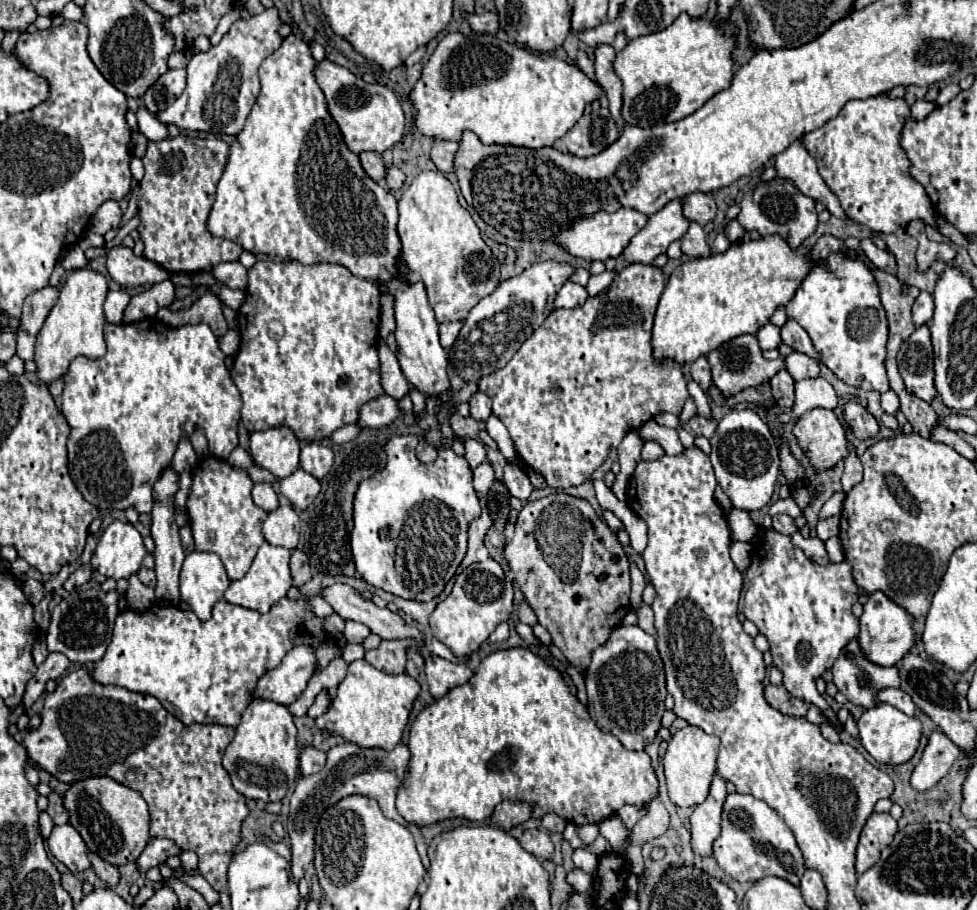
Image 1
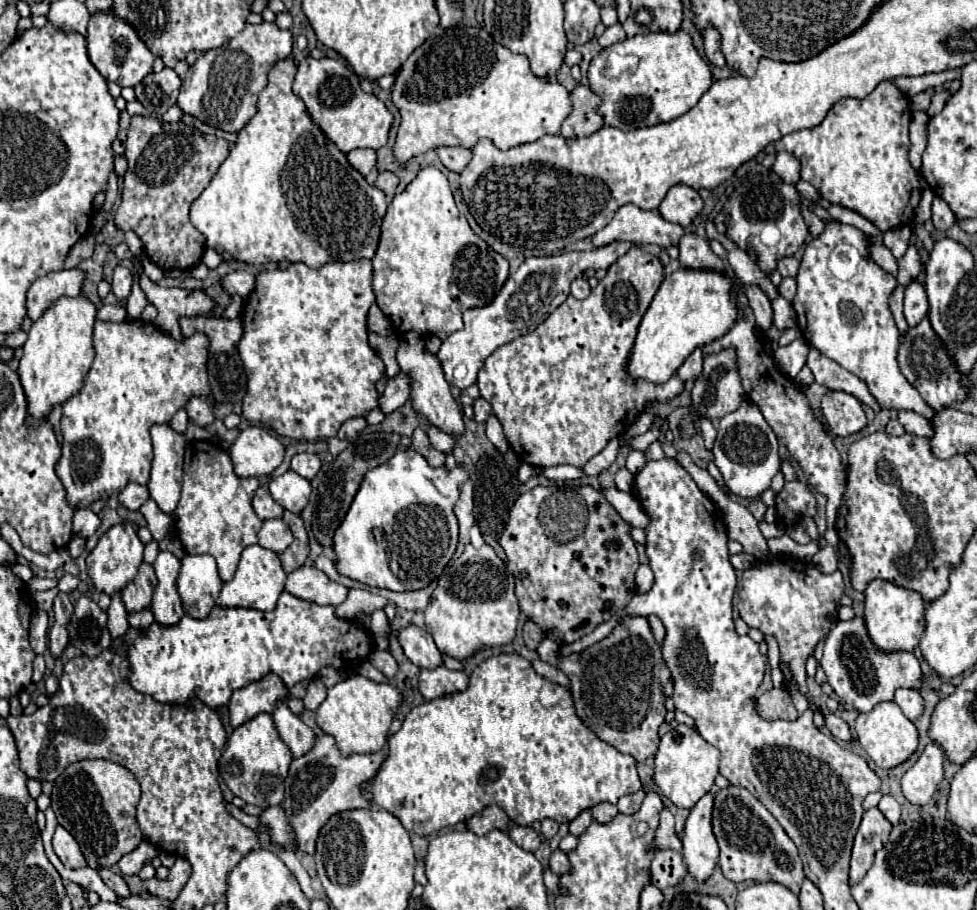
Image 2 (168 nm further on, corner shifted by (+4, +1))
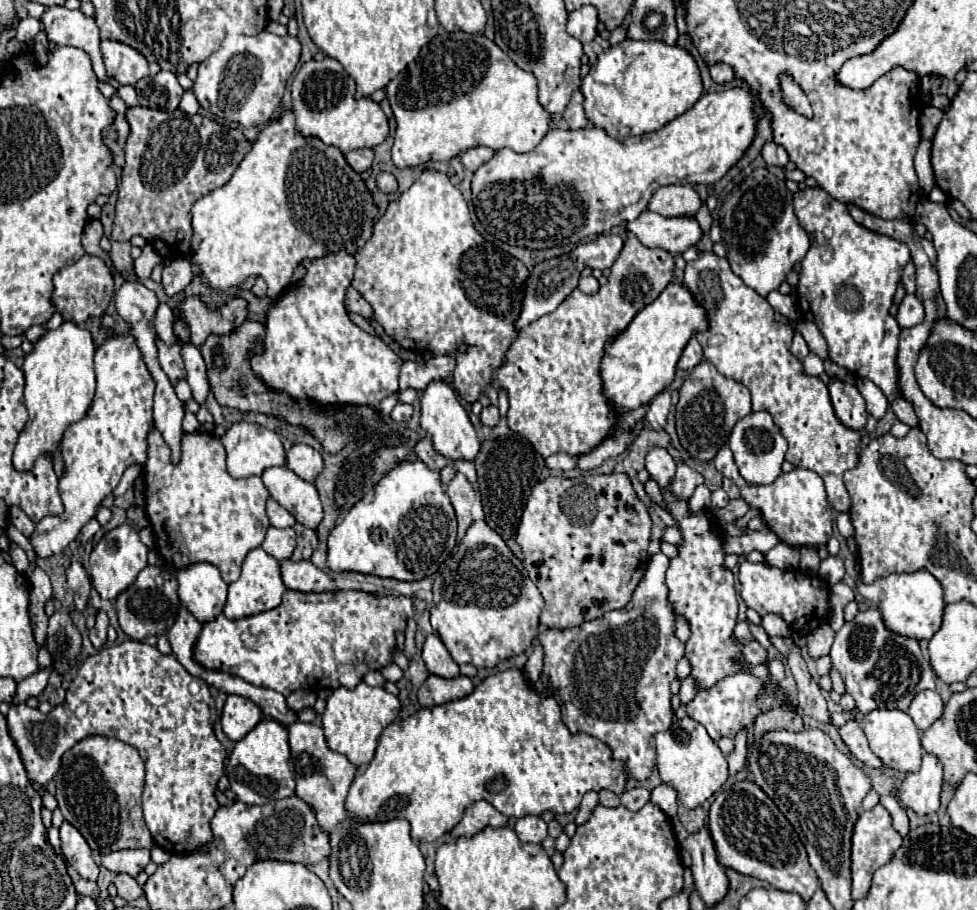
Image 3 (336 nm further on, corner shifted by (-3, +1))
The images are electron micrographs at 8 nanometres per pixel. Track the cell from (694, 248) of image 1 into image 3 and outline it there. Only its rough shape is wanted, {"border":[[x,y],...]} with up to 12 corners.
{"border":[[700,252],[684,284],[710,316],[704,358],[750,390],[848,512],[860,432],[788,352],[768,300]]}

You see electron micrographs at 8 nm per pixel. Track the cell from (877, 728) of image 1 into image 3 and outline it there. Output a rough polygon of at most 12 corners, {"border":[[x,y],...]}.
{"border":[[902,710],[862,722],[870,750],[896,772],[916,772],[920,732]]}

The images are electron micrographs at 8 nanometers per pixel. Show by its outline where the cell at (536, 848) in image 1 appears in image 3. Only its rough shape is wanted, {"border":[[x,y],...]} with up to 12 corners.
{"border":[[524,816],[514,830],[522,842],[540,844],[548,836],[538,816]]}

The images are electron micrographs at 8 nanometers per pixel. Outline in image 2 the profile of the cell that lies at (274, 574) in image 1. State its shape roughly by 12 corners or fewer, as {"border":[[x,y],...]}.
{"border":[[253,544],[235,578],[223,584],[223,608],[277,606],[285,572],[279,556]]}

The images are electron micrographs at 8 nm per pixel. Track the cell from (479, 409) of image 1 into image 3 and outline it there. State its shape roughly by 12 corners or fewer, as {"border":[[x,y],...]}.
{"border":[[486,406],[480,414],[484,426],[496,426],[500,420],[498,408]]}

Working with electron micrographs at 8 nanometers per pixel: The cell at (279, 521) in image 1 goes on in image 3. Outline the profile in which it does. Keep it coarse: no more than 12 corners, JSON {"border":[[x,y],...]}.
{"border":[[268,528],[262,548],[288,560],[296,538],[292,528]]}

